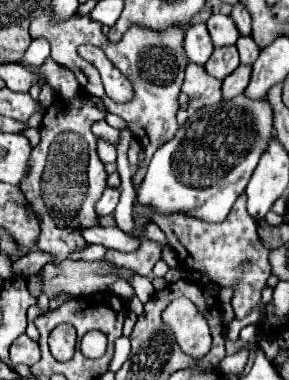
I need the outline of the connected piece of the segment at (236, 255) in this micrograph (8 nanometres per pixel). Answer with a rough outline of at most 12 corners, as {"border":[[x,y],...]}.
{"border":[[240,195],[222,223],[156,215],[188,271],[234,287],[238,319],[260,303],[268,249]]}

